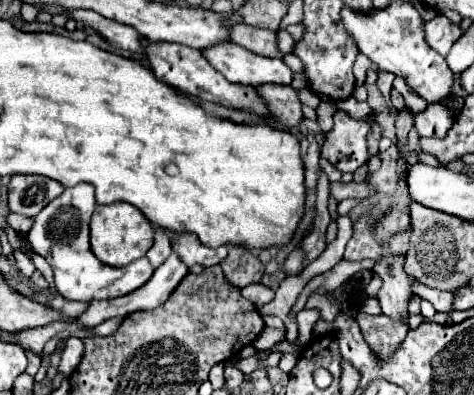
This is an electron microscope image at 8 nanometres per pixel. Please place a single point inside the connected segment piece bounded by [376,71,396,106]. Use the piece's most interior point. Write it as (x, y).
(385, 80)

